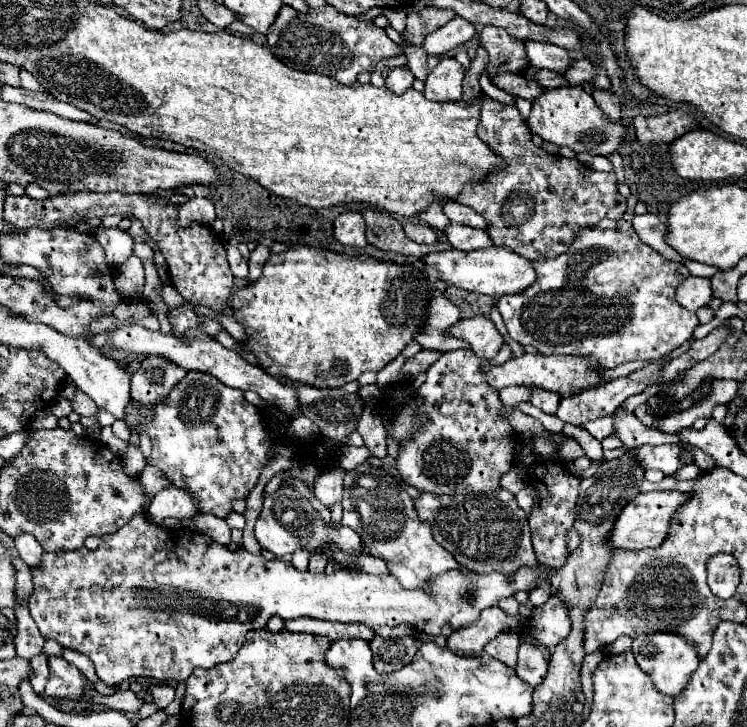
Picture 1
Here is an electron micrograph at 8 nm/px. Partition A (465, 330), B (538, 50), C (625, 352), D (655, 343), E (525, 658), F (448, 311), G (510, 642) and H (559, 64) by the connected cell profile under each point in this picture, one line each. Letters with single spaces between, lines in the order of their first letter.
A
B H
C D
E
F
G

